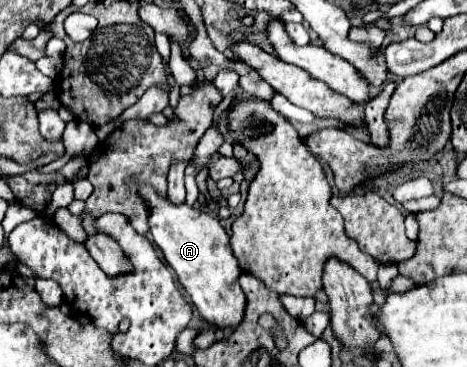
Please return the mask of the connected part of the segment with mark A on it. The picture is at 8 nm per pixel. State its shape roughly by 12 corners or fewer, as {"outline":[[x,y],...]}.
{"outline":[[140,185],[154,243],[200,315],[238,327],[242,269],[220,221]]}

